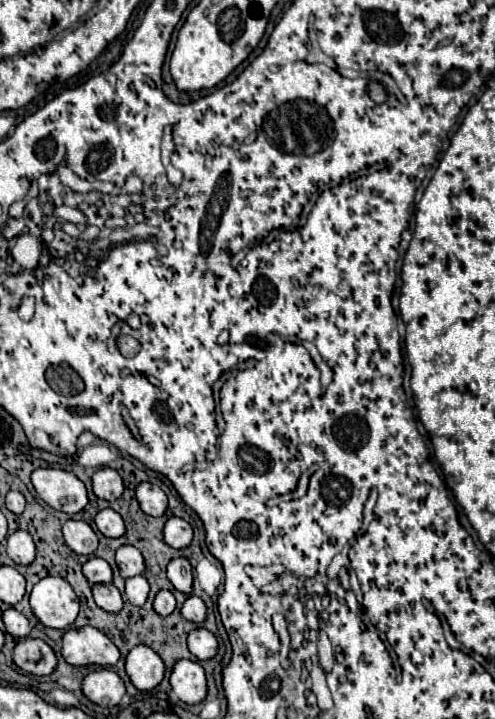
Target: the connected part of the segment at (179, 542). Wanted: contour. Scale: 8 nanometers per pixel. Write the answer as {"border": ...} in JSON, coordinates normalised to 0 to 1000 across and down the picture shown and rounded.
{"border":[[[341,719],[329,741],[333,741],[333,755],[345,758],[349,764],[374,764],[390,752],[386,730],[378,725],[370,725],[366,719]]]}

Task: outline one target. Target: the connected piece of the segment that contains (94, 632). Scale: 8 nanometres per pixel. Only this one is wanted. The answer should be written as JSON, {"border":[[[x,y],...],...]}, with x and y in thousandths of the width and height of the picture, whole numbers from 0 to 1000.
{"border":[[[184,869],[139,875],[127,883],[127,917],[139,925],[228,928],[240,919],[240,914],[244,911],[232,894],[212,880],[204,880]]]}

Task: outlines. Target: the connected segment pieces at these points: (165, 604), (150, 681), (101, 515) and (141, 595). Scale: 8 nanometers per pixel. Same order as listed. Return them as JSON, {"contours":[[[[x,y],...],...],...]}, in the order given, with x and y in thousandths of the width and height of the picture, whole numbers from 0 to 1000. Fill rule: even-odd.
{"contours":[[[[321,822],[317,825],[317,830],[313,830],[313,836],[309,836],[309,847],[321,853],[321,855],[345,855],[349,850],[354,850],[354,844],[358,844],[358,836],[354,836],[354,830],[349,830],[349,825],[345,822]]],[[[277,897],[261,905],[253,917],[253,930],[269,953],[285,961],[301,961],[317,955],[333,942],[329,917],[297,897]]],[[[208,708],[196,713],[192,719],[192,727],[196,727],[196,736],[220,747],[220,750],[236,750],[236,747],[248,747],[253,744],[253,727],[248,727],[248,719],[228,711],[228,708]]],[[[289,800],[257,805],[253,808],[253,828],[257,828],[257,833],[269,841],[285,844],[297,836],[297,830],[301,830],[301,811],[297,811],[297,805]]]]}

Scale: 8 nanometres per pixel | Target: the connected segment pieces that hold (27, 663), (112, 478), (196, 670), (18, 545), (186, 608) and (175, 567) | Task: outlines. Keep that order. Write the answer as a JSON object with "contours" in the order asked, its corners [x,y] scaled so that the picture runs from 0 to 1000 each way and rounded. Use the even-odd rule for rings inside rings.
{"contours":[[[[42,889],[26,903],[26,919],[38,930],[63,939],[103,939],[115,928],[107,903],[83,889]]],[[[200,652],[192,661],[188,661],[188,686],[200,691],[200,694],[212,694],[212,697],[232,697],[248,688],[253,677],[248,677],[248,666],[244,661],[232,655],[232,652]]],[[[382,917],[358,919],[345,936],[345,955],[370,978],[406,978],[418,969],[418,942],[410,928]]],[[[34,736],[26,744],[14,747],[14,772],[34,786],[63,786],[71,777],[71,755],[63,744],[46,736]]],[[[386,828],[386,830],[370,839],[366,853],[370,853],[370,858],[374,858],[378,864],[390,864],[390,866],[406,869],[406,866],[418,861],[418,841],[410,839],[410,833]]],[[[374,775],[349,777],[337,786],[337,803],[358,822],[386,828],[386,822],[390,822],[390,791],[386,791],[382,777],[374,777]]]]}

